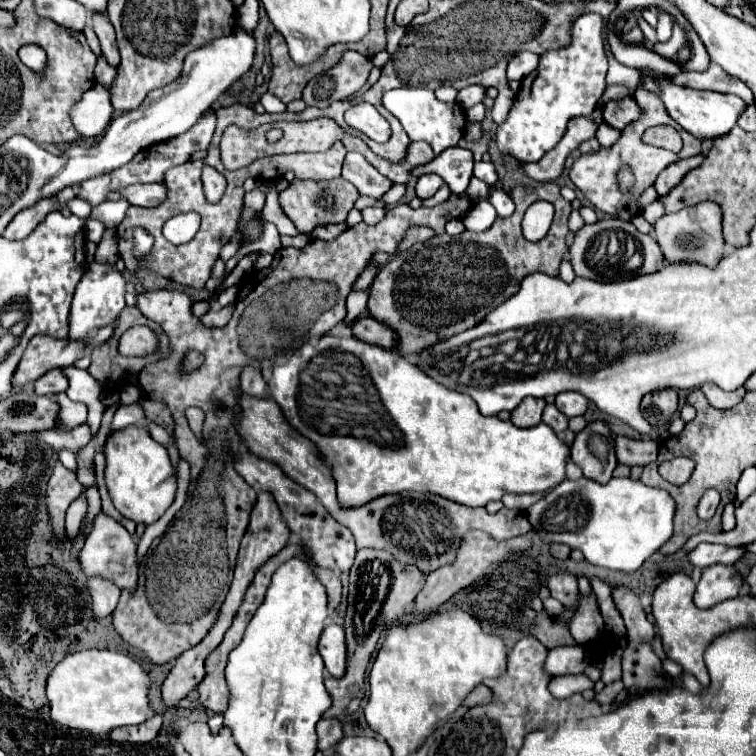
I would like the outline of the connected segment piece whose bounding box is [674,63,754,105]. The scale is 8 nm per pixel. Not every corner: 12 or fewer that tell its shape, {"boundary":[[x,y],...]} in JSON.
{"boundary":[[716,63],[704,73],[674,77],[692,89],[732,93],[748,105],[752,91],[740,79],[724,73]]}

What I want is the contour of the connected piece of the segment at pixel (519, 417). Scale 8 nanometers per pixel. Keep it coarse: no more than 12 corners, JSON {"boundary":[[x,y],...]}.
{"boundary":[[526,397],[514,411],[516,427],[542,421],[544,399]]}

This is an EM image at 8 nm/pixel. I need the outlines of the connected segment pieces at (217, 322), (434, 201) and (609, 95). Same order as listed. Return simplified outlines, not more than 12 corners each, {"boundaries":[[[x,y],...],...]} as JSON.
{"boundaries":[[[234,303],[212,317],[212,327],[224,327],[234,313]],[[448,185],[438,189],[434,197],[424,199],[426,207],[444,203],[450,197]],[[606,87],[600,103],[632,95],[626,87]]]}

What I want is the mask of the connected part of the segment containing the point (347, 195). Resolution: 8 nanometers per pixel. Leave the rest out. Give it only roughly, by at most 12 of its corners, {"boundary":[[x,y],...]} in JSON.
{"boundary":[[294,179],[280,207],[302,233],[346,221],[358,199],[344,179]]}

